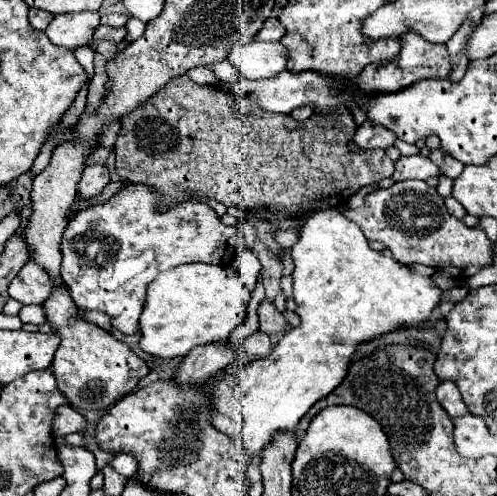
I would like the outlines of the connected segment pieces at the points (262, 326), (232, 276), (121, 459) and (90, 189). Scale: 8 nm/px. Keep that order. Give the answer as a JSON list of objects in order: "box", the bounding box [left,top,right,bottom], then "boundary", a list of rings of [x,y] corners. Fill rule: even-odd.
[{"box":[257,301,289,335],"boundary":[[[263,301],[257,309],[257,315],[259,315],[259,333],[265,333],[265,335],[277,335],[277,333],[285,333],[289,323],[285,319],[285,315],[281,315],[273,303],[269,301]]]},{"box":[139,263,251,357],"boundary":[[[189,263],[157,275],[147,287],[147,303],[139,321],[141,349],[161,357],[185,357],[197,345],[227,341],[233,329],[245,321],[251,293],[243,287],[233,267]]]},{"box":[111,453,137,477],"boundary":[[[119,453],[113,457],[111,467],[117,469],[125,477],[133,477],[133,473],[137,471],[137,457],[131,453]]]},{"box":[77,165,109,199],"boundary":[[[87,165],[85,175],[77,185],[79,199],[93,199],[101,195],[103,187],[109,183],[109,171],[105,165]]]}]

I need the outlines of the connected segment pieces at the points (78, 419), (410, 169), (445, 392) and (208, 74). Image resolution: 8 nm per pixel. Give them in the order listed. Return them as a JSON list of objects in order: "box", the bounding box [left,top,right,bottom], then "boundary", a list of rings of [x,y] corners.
[{"box":[53,405,87,437],"boundary":[[[65,405],[65,407],[61,407],[61,411],[57,413],[57,419],[55,419],[53,425],[55,425],[55,437],[61,437],[61,435],[85,431],[87,421],[85,421],[83,415],[79,415],[79,413],[73,411],[69,405]]]},{"box":[393,155,439,181],"boundary":[[[415,155],[415,157],[399,157],[395,163],[393,181],[405,181],[405,179],[427,179],[437,177],[439,169],[431,163],[429,157]]]},{"box":[435,383,469,419],"boundary":[[[441,383],[435,393],[437,393],[437,399],[439,399],[441,407],[443,407],[453,419],[469,413],[467,407],[465,407],[465,403],[463,403],[463,399],[461,399],[461,393],[457,391],[457,385],[455,385],[455,383]]]},{"box":[187,67,219,85],"boundary":[[[197,67],[197,69],[189,71],[187,75],[199,85],[217,85],[219,83],[219,79],[215,77],[213,69],[209,69],[209,67]]]}]

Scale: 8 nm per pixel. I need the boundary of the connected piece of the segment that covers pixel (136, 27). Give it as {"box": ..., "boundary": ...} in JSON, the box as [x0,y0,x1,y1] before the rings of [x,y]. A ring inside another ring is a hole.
{"box":[125,17,145,42],"boundary":[[[131,17],[131,19],[127,21],[125,29],[127,29],[125,39],[128,42],[133,42],[139,35],[141,35],[141,33],[143,33],[143,31],[145,31],[145,23],[139,21],[139,19],[135,19],[135,17]]]}

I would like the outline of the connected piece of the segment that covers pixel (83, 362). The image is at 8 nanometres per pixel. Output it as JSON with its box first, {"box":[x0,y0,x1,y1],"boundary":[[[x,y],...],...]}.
{"box":[41,285,149,409],"boundary":[[[55,285],[51,295],[41,303],[45,309],[47,323],[61,337],[59,349],[51,363],[53,375],[61,393],[77,409],[103,409],[115,405],[123,395],[131,393],[137,383],[149,373],[149,367],[139,359],[127,343],[117,341],[109,331],[97,327],[91,321],[81,319],[67,287]]]}

